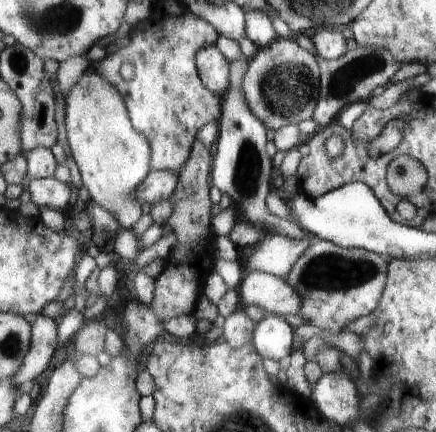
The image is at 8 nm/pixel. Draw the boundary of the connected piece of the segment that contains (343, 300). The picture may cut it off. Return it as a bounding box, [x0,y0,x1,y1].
[284,239,389,334]

